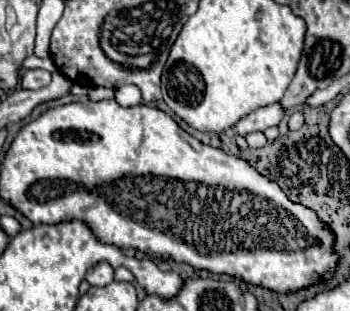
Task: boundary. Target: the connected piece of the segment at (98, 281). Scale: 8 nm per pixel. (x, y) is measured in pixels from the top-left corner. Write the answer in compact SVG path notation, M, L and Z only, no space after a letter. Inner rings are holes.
M98 263L98 265L94 265L94 267L88 269L86 281L92 287L104 287L104 285L108 285L108 283L114 281L114 269L108 263Z

